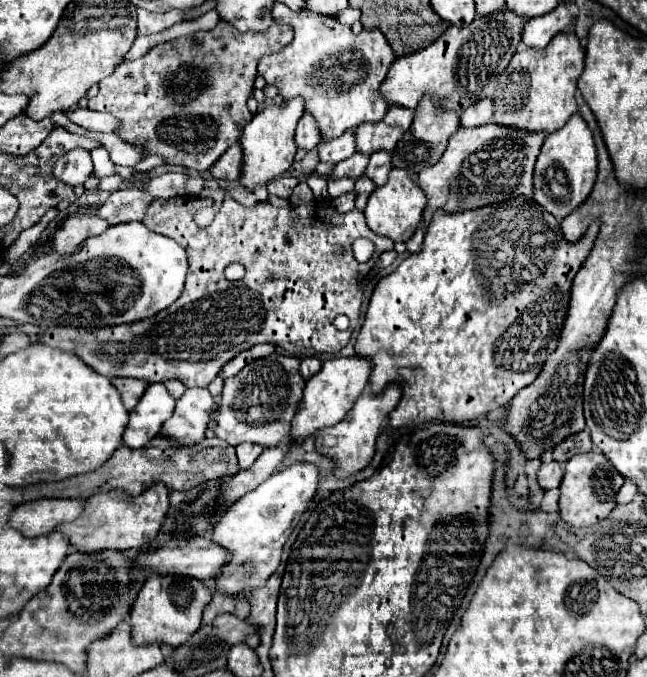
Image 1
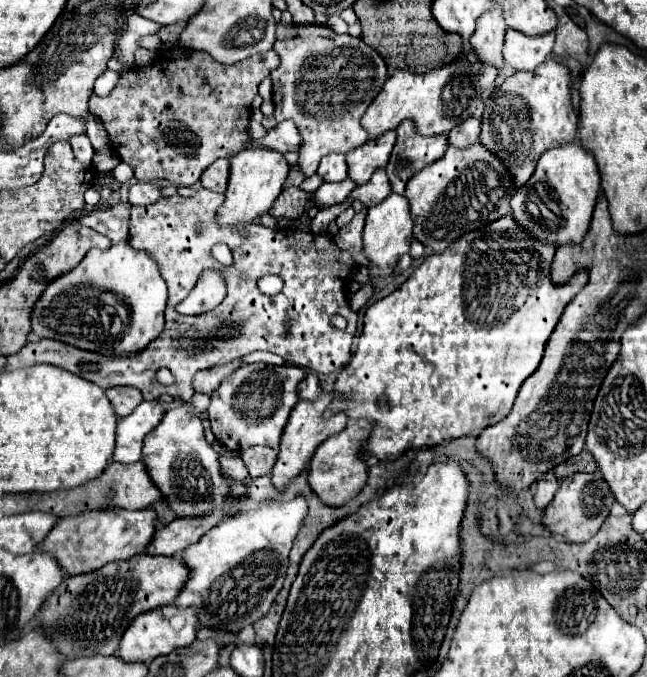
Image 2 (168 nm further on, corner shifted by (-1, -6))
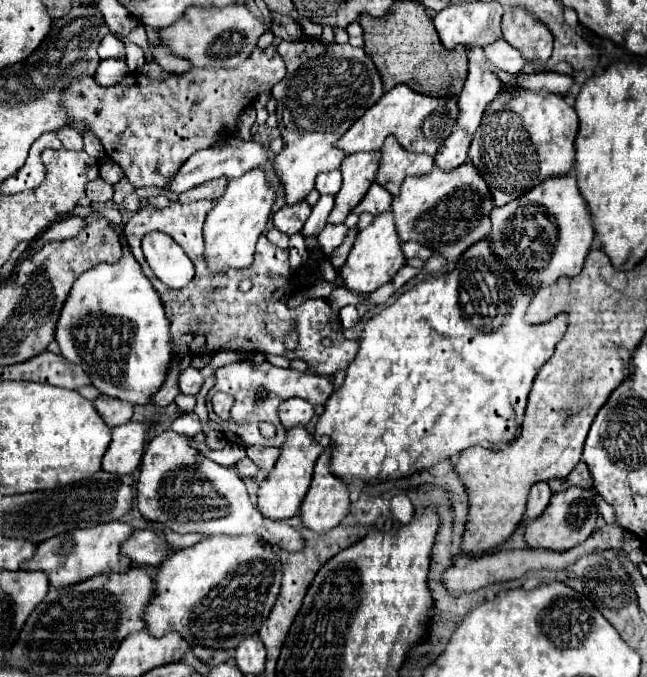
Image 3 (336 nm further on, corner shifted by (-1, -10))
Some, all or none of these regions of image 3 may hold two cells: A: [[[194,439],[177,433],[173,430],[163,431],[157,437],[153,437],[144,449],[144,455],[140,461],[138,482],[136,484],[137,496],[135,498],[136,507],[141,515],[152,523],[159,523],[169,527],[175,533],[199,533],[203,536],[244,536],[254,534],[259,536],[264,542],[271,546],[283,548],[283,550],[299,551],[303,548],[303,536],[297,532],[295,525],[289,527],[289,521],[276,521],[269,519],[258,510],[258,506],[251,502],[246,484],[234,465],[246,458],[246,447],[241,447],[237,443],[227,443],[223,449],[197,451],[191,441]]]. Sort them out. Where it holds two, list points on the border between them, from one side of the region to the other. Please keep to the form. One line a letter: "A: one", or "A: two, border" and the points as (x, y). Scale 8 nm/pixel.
A: two, border (200, 454), (204, 454), (224, 466), (233, 468)

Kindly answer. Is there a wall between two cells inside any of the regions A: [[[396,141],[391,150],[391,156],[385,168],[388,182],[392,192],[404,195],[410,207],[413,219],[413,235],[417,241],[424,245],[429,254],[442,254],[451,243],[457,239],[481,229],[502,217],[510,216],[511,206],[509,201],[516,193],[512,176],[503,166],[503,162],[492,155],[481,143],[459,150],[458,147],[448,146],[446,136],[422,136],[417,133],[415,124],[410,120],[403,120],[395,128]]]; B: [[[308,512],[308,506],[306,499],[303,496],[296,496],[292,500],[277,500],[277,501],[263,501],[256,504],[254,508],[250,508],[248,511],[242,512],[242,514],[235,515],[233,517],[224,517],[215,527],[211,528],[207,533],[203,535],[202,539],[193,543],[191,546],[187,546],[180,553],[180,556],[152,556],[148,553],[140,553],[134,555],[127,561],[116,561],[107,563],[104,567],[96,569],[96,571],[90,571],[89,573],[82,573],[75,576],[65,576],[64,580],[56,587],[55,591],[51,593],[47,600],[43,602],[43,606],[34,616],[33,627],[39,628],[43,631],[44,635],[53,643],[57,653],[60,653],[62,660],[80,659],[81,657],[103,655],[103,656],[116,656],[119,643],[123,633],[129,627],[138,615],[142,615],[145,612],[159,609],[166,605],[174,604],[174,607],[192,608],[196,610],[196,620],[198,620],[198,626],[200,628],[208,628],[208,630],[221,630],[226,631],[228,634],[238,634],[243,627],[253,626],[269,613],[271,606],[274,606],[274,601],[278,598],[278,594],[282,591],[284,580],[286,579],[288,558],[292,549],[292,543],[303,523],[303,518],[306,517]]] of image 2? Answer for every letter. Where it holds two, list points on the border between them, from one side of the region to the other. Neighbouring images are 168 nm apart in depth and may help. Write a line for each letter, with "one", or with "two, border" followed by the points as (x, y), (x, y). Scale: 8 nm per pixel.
A: two, border (448, 146), (440, 158), (417, 170), (406, 181), (403, 190), (404, 194)
B: two, border (180, 556), (180, 561), (187, 569), (188, 575), (174, 597), (174, 603)

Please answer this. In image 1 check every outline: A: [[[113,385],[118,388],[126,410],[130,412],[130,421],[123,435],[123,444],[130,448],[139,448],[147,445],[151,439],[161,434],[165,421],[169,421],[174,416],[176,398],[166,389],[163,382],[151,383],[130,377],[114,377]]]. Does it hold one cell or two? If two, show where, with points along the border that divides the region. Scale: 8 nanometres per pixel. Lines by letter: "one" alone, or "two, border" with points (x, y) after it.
A: two, border (149, 384), (140, 398), (131, 411)

